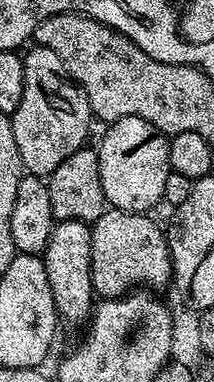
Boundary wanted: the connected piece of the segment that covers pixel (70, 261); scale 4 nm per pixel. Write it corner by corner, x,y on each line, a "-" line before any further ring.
65,220
56,222
49,244
42,252
45,276
49,276
49,288
53,292
55,313
67,322
86,323
93,313
91,289
91,226
86,222

